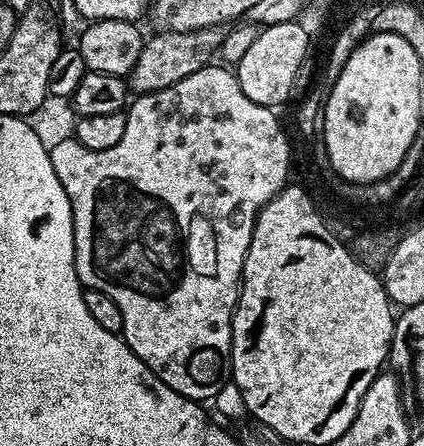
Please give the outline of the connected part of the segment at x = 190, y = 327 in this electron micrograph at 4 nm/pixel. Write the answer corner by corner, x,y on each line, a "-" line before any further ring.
208,64
197,72
185,76
185,80
177,80
164,90
139,94
126,107
125,136
113,144
113,148
90,150
85,148
73,136
62,140
61,144
50,149
53,160
53,172
57,172
57,180
61,180
61,188
65,188
65,196
71,201
73,212
73,228
75,229
75,267
79,281
88,290
105,292
109,300
115,301
121,308
123,321
123,341
129,344
134,354
145,363
173,392
181,392
181,396
192,398
200,404
214,400
218,390
229,380
231,373
231,318
235,314
235,305
239,302
239,288
243,280
243,265
249,252
249,240
253,236
253,228
261,208
273,200
288,185
287,173
291,170
291,146
287,143
287,134
279,123
279,118
270,106
253,104
245,92
241,92
238,73
226,65

